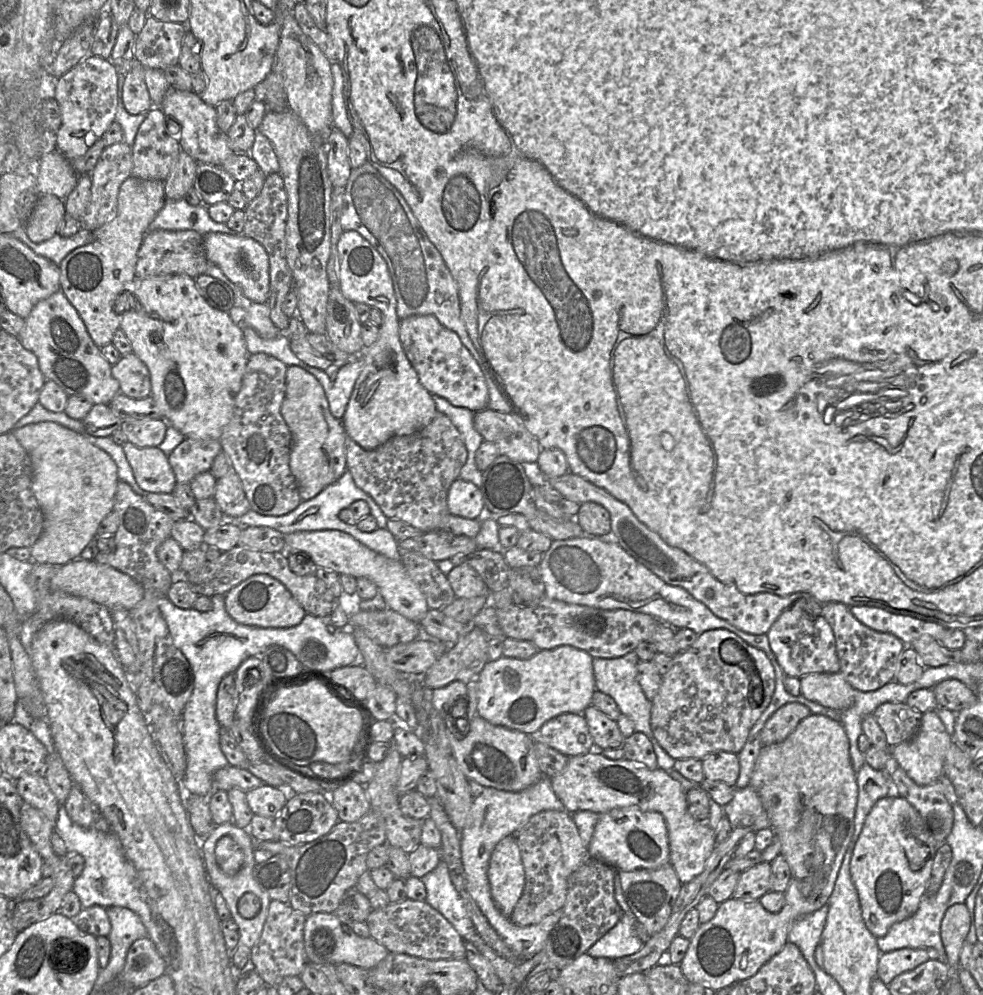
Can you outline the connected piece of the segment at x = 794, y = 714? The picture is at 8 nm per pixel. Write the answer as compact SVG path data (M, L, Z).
M797 702L784 704L765 722L760 732L761 744L770 745L785 740L799 722L810 714L813 713L803 704Z

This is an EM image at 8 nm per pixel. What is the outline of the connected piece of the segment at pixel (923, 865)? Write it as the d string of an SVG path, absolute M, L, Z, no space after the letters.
M891 794L873 805L865 818L849 866L863 921L873 936L884 936L894 923L916 912L926 893L939 846L918 811L903 797Z

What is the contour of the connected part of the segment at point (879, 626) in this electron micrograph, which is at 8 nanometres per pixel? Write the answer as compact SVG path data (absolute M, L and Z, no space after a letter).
M851 606L849 609L865 626L879 632L890 633L907 646L922 636L931 636L939 642L947 630L941 624L894 614L879 606Z

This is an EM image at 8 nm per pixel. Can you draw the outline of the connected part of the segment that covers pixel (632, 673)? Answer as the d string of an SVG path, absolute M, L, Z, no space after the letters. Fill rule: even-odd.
M634 650L617 658L593 658L593 672L596 690L611 696L615 700L621 713L633 722L635 732L644 733L652 743L656 754L658 768L667 771L673 779L681 784L683 790L687 792L688 790L700 785L684 778L680 773L673 770L675 759L659 745L653 735L651 730L652 702L647 699L637 680L637 664L639 661L640 659Z

